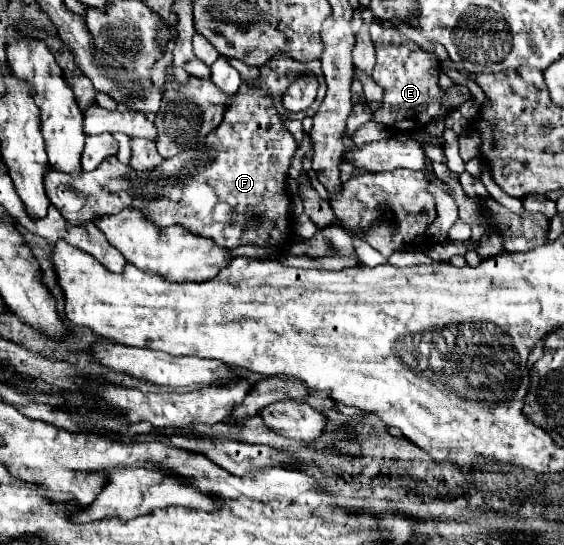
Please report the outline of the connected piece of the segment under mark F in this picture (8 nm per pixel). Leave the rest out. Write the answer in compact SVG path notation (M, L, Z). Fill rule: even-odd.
M285 52L275 54L259 68L259 78L255 84L241 84L237 98L225 112L221 126L209 132L197 148L179 152L169 160L163 160L153 170L133 170L131 166L121 164L115 156L101 162L97 170L85 172L81 178L49 168L45 192L51 204L57 206L63 218L73 226L83 226L125 208L133 208L143 212L143 216L159 228L181 224L193 234L217 238L217 242L227 248L237 248L241 244L283 248L293 238L289 226L291 196L285 182L287 166L297 150L297 142L287 132L283 122L291 118L303 120L305 116L313 116L317 112L327 90L321 74L321 62L311 62L311 70L319 80L319 94L309 110L289 114L281 108L279 100L295 76L307 68L307 64L293 60ZM261 158L271 158L271 170ZM269 176L271 186L267 186Z

